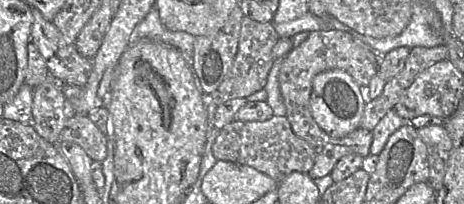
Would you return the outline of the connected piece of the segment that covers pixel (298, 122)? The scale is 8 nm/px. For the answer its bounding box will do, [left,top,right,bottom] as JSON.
[278,29,380,179]

